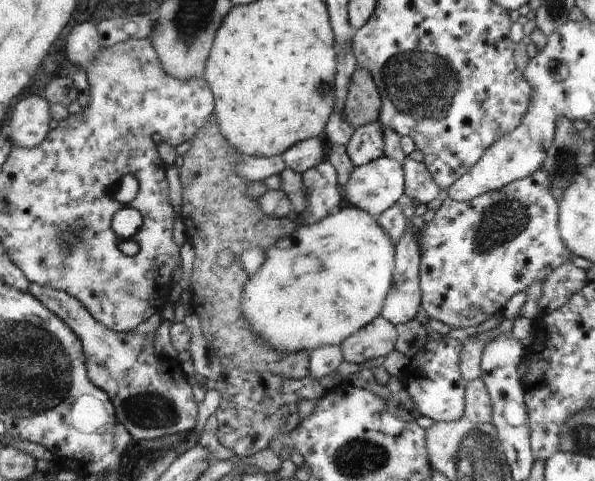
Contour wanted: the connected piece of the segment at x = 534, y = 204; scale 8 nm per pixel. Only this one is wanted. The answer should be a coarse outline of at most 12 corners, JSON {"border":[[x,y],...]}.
{"border":[[542,167],[425,224],[422,302],[489,319],[569,259]]}

